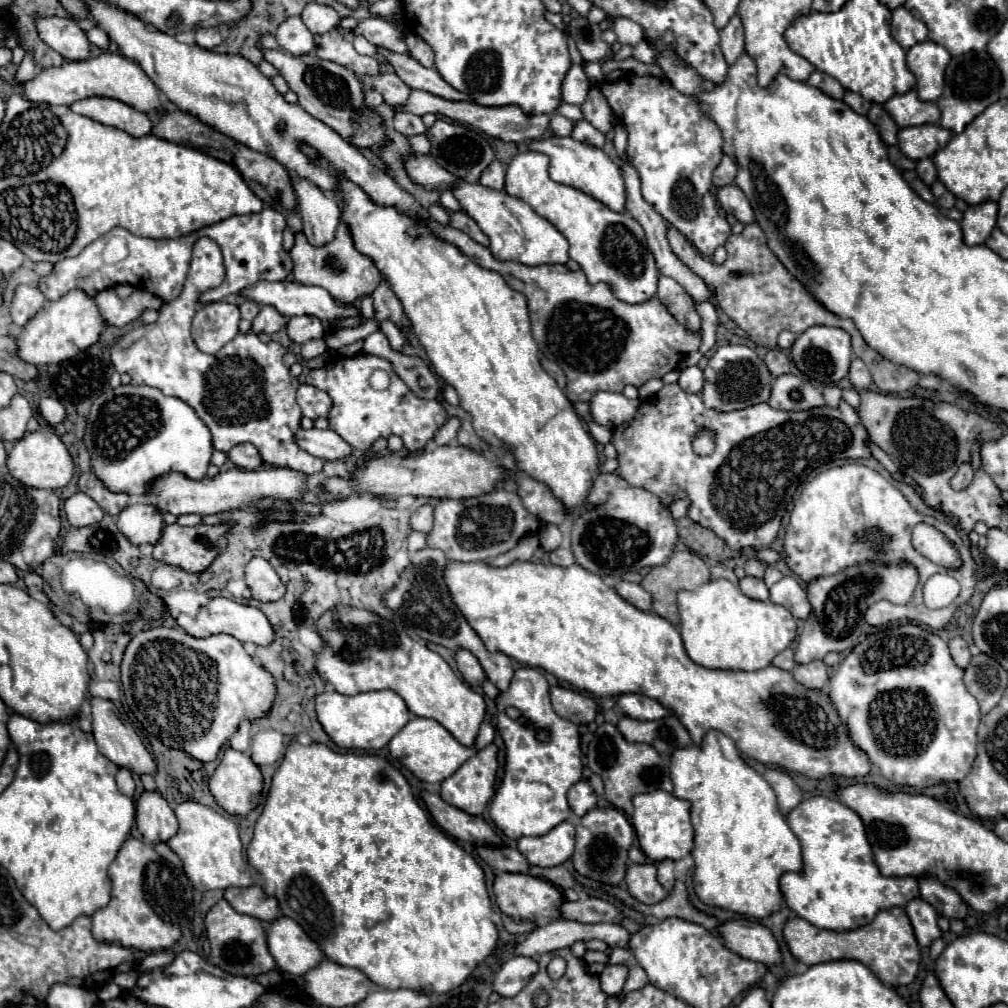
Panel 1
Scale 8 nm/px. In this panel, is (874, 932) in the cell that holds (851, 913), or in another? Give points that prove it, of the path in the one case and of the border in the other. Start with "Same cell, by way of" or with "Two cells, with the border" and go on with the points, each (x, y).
Two cells, with the border (814, 925), (829, 931), (853, 931), (854, 928), (864, 927), (866, 924), (871, 923), (879, 911), (896, 906), (904, 908)

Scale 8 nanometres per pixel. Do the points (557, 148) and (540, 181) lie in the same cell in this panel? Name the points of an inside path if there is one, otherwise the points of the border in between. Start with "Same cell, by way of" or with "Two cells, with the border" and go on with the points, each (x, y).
Two cells, with the border (529, 150), (544, 153), (547, 156), (549, 160), (548, 172), (553, 181), (563, 185), (570, 185), (594, 197)

